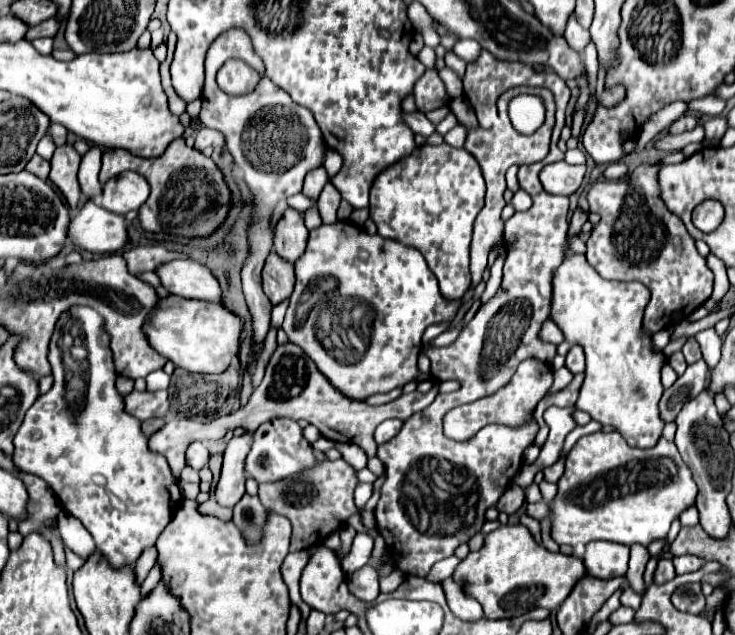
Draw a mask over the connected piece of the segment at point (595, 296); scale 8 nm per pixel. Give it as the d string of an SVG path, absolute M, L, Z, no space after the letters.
M570 254L562 266L554 272L552 292L552 320L562 328L564 338L572 344L580 344L586 352L586 378L576 402L578 410L584 410L600 424L614 426L630 446L650 448L662 436L664 422L658 416L658 402L664 392L660 384L660 370L666 364L666 356L652 346L652 334L642 328L644 308L650 300L650 290L640 282L614 282L604 280L582 254Z

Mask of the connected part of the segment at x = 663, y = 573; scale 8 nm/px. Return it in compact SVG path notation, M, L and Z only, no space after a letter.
M670 558L660 560L660 562L658 562L658 568L656 568L656 574L654 574L654 578L658 580L658 584L664 584L664 582L672 580L674 576L676 576L676 572L674 572L672 560L670 560Z

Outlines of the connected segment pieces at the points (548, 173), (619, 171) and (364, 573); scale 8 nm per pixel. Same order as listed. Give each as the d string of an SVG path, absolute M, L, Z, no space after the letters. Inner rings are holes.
M562 160L562 162L546 164L540 172L540 182L544 190L550 194L570 196L582 184L584 172L586 172L586 166L570 166Z
M614 162L614 164L606 166L606 170L604 170L604 178L608 178L608 180L622 180L626 174L628 174L628 168L622 162Z
M370 564L362 566L362 568L356 570L354 574L350 574L348 586L350 586L350 592L352 592L354 596L358 596L360 600L364 600L364 602L374 602L376 596L380 594L376 568L370 566Z

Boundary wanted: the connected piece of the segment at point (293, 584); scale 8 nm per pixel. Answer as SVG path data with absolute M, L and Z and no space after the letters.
M305 550L294 552L294 554L288 554L284 564L282 564L282 576L284 576L284 582L290 590L290 600L292 604L296 604L300 608L301 617L306 619L310 613L310 607L306 606L302 600L300 600L300 590L298 590L298 582L300 582L300 574L304 570L304 566L308 564L310 556Z

